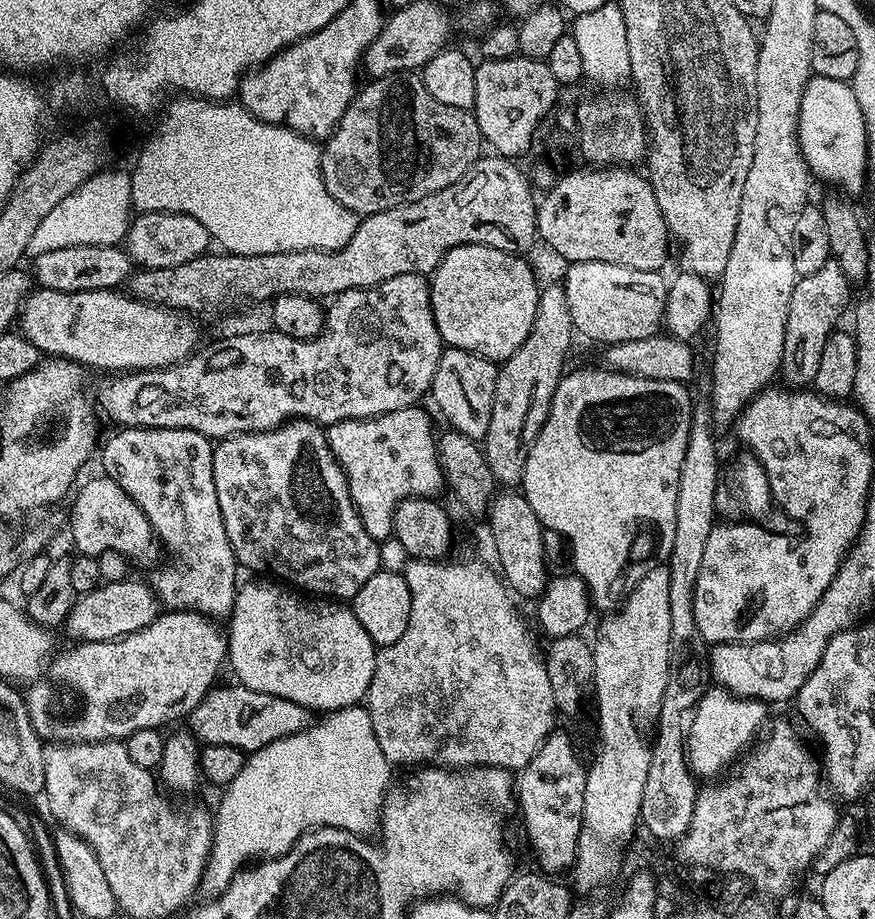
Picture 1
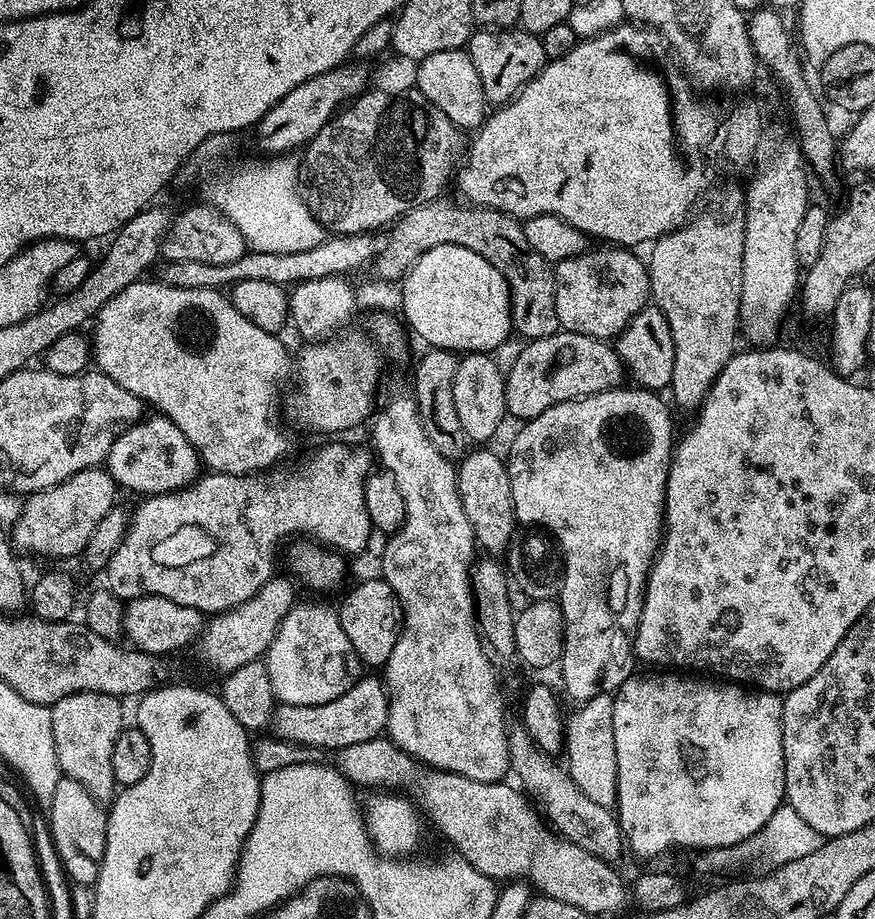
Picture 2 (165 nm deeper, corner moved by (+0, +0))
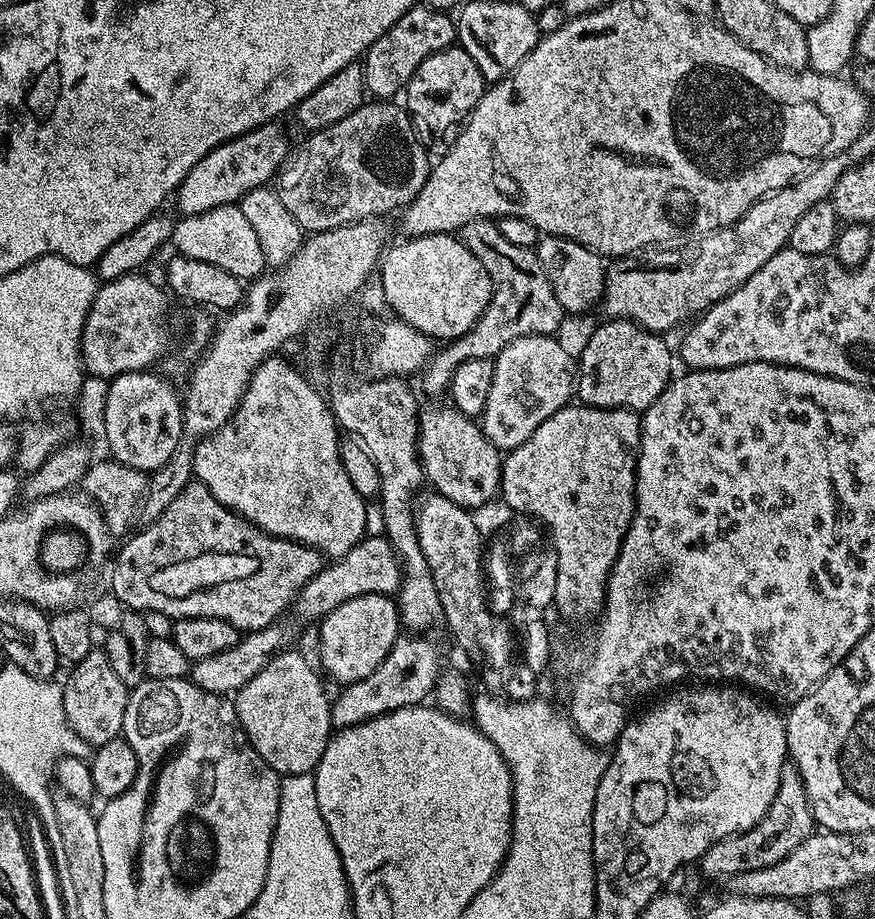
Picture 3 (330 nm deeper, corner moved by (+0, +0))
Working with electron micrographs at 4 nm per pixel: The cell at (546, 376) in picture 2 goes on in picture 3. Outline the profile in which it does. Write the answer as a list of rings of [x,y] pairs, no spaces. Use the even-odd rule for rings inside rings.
[[[555,335],[518,338],[494,358],[494,382],[490,382],[490,395],[486,397],[486,410],[482,427],[486,438],[501,450],[522,446],[550,414],[569,407],[573,399],[578,375],[578,364],[556,341]]]

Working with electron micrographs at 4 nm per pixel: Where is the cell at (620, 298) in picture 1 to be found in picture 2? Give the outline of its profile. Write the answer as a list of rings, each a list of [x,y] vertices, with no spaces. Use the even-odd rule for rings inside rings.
[[[600,246],[597,252],[586,250],[581,256],[571,256],[555,265],[556,309],[563,331],[586,334],[595,340],[611,341],[645,308],[650,300],[648,265],[632,252],[635,251],[624,246]]]

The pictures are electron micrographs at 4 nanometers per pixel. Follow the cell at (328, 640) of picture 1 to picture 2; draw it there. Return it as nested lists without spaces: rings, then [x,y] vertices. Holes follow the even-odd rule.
[[[297,602],[282,618],[278,626],[278,634],[274,634],[274,642],[270,642],[264,664],[270,674],[270,686],[280,704],[294,706],[318,706],[322,702],[334,702],[354,686],[362,675],[362,665],[354,646],[350,646],[350,638],[346,638],[346,630],[342,630],[339,611],[328,604],[303,604]]]

